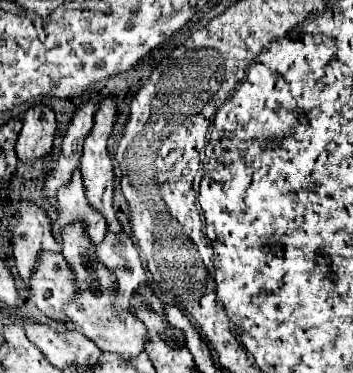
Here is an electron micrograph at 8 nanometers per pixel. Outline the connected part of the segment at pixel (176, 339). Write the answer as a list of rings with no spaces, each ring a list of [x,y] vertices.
[[[167,326],[165,328],[167,332],[165,334],[165,342],[173,348],[185,348],[185,336],[183,336],[183,330],[181,328],[175,328],[175,326]]]

